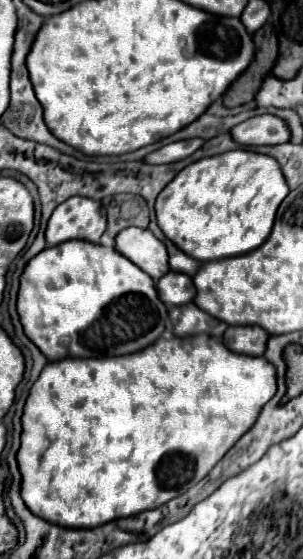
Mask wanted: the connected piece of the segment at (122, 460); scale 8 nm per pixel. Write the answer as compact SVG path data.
M192 335L184 339L160 337L156 343L144 347L144 351L112 359L62 359L48 363L42 369L38 381L32 385L24 405L20 449L16 453L16 463L22 475L20 497L34 515L40 515L40 519L68 529L100 527L108 521L116 521L122 517L130 517L160 507L164 501L170 501L172 497L186 493L192 485L202 481L208 475L208 471L224 457L224 453L252 427L252 423L260 415L260 409L274 397L274 393L276 393L276 371L264 357L236 355L228 351L218 339L210 339L208 335Z

